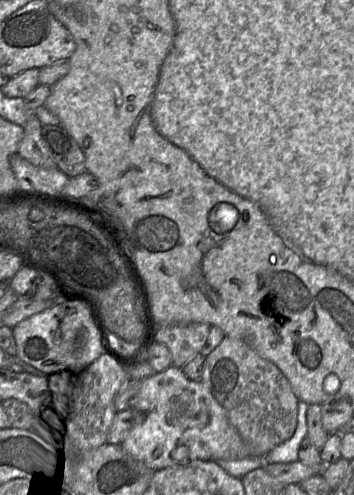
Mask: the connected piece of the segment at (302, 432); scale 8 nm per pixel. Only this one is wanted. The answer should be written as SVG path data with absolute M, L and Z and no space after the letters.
M298 401L297 427L293 436L287 441L277 445L265 454L267 463L289 463L298 460L298 451L301 441L307 436L307 410L309 404Z

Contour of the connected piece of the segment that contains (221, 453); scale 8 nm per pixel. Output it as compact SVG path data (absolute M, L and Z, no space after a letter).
M175 366L140 381L133 410L135 423L121 446L154 471L196 460L223 461L250 456L246 444L230 424L225 409L209 388L201 381L188 379Z

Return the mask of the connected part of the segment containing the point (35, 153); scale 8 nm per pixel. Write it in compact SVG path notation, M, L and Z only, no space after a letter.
M34 114L23 126L24 137L20 142L18 153L34 166L45 169L56 169L57 164L49 153L43 138L42 124Z

